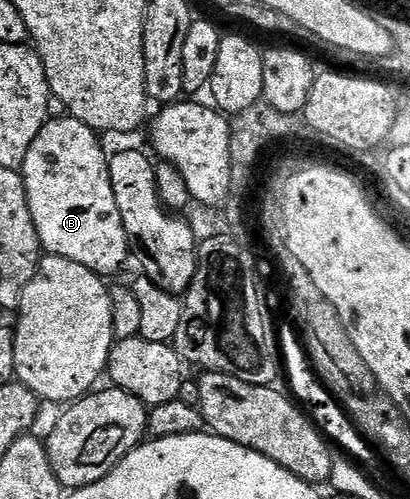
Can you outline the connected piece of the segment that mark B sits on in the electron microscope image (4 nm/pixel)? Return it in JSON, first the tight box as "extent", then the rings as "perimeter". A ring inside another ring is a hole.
{"extent":[20,116,132,276],"perimeter":[[[67,116],[47,121],[36,140],[32,140],[32,148],[28,148],[20,173],[26,185],[32,220],[36,224],[43,251],[76,264],[84,264],[84,268],[94,274],[109,276],[125,264],[126,258],[128,262],[132,247],[124,232],[124,220],[120,220],[120,208],[116,208],[116,192],[112,192],[108,154],[98,147],[98,138],[99,135],[92,128],[75,118]]]}

